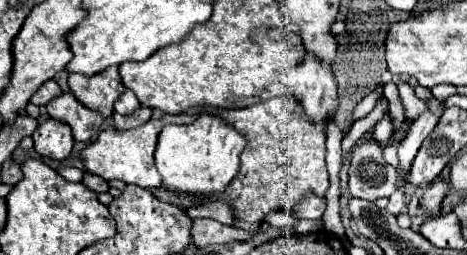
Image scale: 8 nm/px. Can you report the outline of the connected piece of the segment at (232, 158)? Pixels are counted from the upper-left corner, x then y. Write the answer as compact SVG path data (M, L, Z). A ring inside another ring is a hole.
M200 115L192 125L166 125L158 137L156 169L162 185L176 193L196 195L202 199L218 199L238 175L238 155L246 139L226 121L214 115Z

